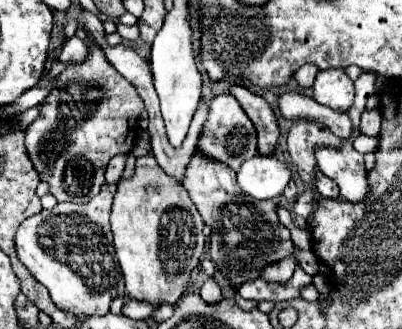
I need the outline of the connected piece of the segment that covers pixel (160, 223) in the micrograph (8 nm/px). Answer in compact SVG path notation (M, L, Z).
M142 156L136 160L136 170L130 180L118 182L118 192L114 196L112 206L112 234L114 234L114 248L116 256L124 274L126 282L126 298L150 304L174 304L188 286L190 274L200 264L200 256L204 252L204 222L194 208L188 192L182 184L170 178L162 168L156 164L152 156Z

